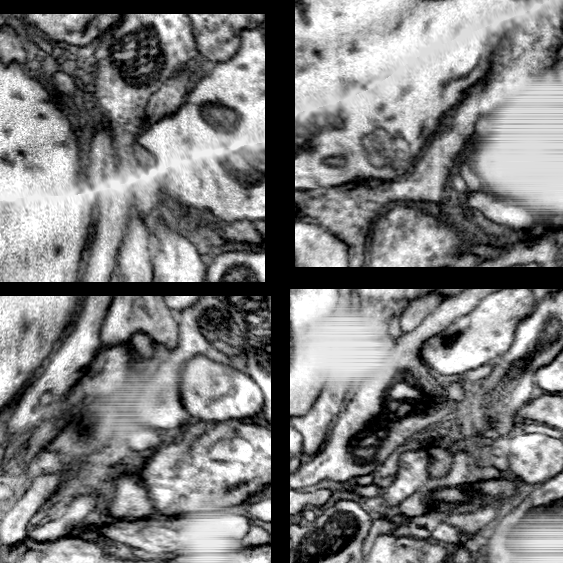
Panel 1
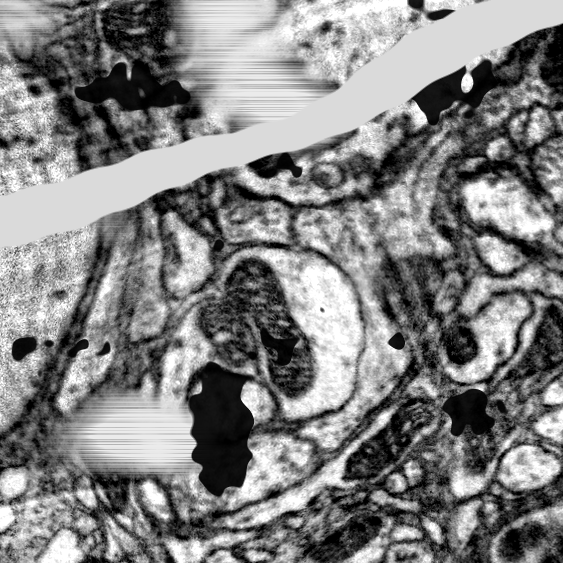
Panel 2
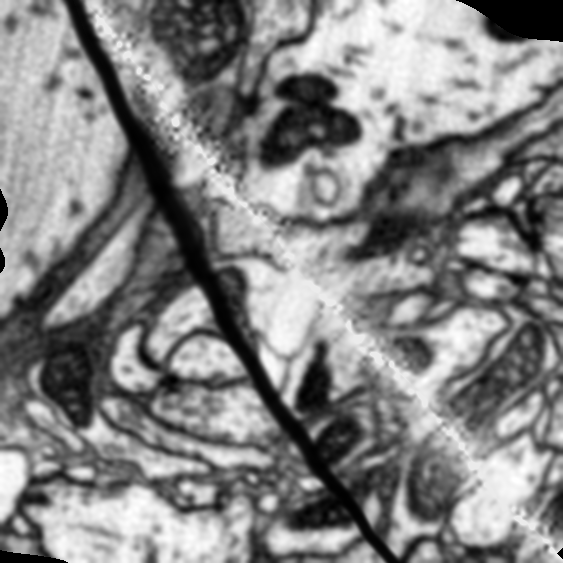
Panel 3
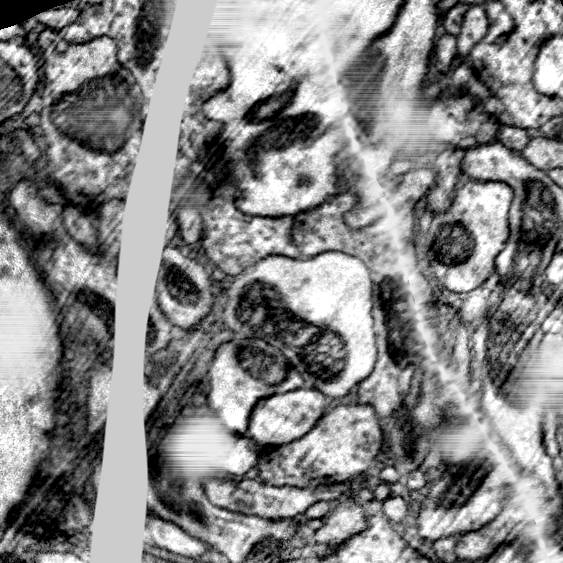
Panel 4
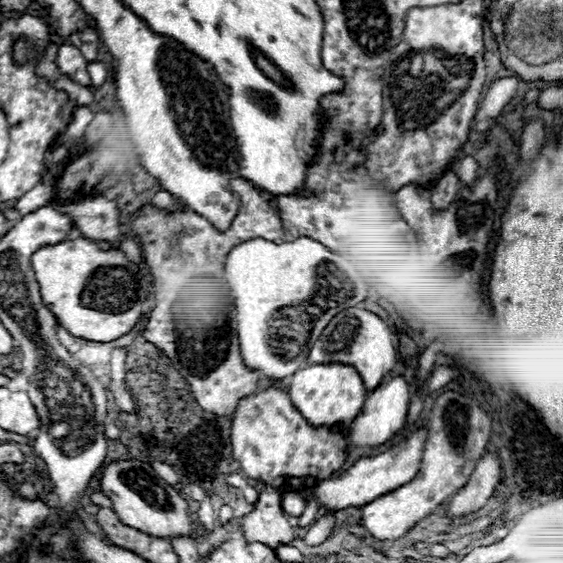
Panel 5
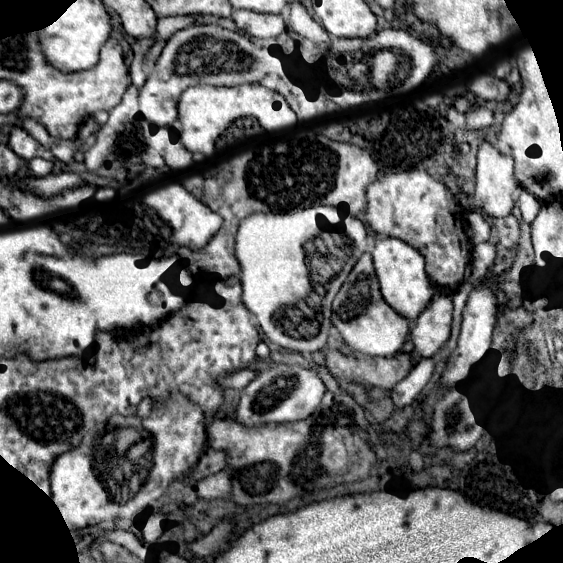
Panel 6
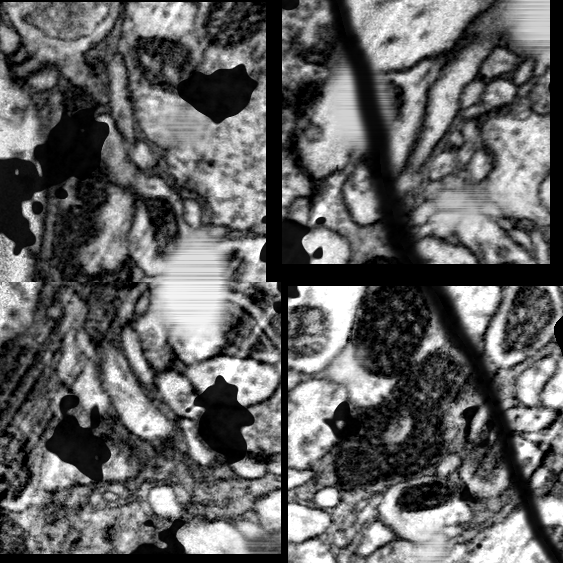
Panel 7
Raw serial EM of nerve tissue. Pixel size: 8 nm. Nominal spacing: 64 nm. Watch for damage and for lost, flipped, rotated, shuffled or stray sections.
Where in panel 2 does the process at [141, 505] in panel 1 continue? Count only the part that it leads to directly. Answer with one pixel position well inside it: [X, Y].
[158, 504]

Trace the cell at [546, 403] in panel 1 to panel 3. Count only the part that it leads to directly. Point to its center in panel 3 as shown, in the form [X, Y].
[518, 472]

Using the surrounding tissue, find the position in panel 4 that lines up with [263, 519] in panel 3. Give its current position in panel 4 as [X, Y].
[395, 527]

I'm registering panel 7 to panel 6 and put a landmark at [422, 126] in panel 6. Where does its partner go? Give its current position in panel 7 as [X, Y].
[365, 471]

